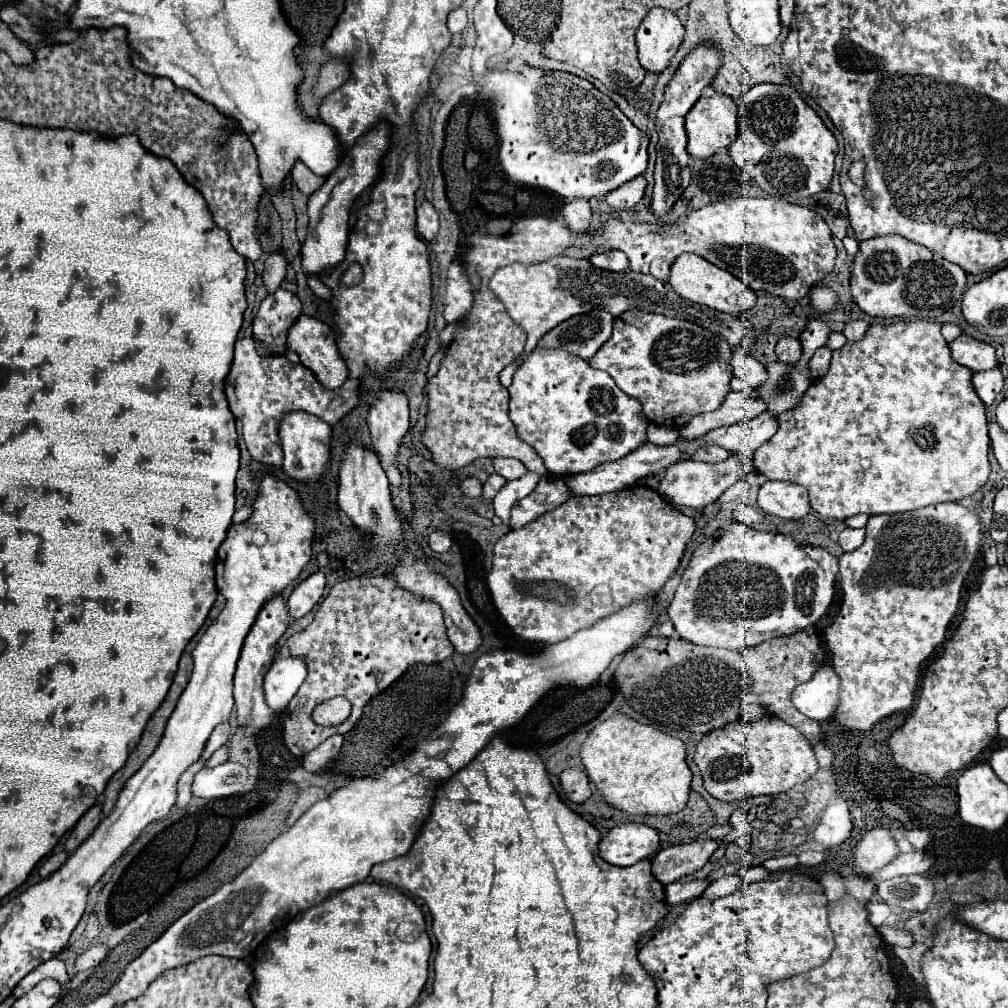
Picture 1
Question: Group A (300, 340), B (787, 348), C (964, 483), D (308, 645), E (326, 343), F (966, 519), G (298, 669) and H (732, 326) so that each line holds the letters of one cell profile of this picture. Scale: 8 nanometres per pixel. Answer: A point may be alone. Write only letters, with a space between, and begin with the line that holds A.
A E
B
C
D
F
G
H

